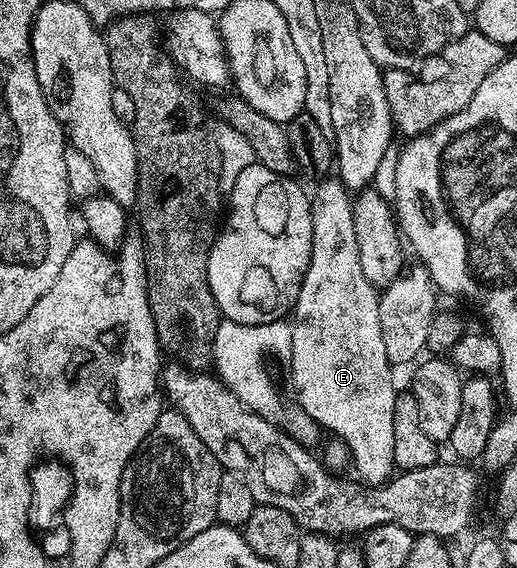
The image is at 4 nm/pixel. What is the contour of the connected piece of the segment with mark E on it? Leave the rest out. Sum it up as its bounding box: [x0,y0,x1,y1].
[289,177,397,485]

